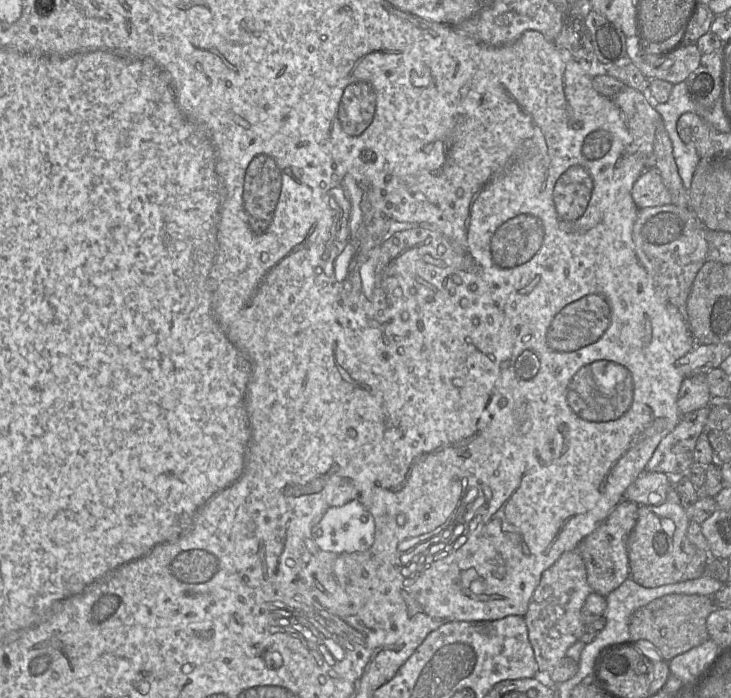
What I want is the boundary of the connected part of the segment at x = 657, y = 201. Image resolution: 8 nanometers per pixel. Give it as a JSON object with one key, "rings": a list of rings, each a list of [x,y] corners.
{"rings":[[[655,167],[645,169],[635,181],[631,195],[639,209],[668,205],[672,202],[671,195]]]}

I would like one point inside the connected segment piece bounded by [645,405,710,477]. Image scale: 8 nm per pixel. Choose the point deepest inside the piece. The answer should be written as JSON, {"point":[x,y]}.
{"point":[673,456]}

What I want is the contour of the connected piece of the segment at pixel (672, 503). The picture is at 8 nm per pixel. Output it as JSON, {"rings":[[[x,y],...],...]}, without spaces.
{"rings":[[[673,485],[669,488],[664,503],[638,507],[637,521],[627,541],[630,577],[637,584],[653,588],[704,575],[711,556],[689,541],[689,523],[687,511],[681,505],[679,494]]]}

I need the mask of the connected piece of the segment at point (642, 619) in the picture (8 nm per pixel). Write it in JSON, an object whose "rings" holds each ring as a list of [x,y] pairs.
{"rings":[[[667,594],[637,609],[629,623],[630,638],[652,644],[660,653],[660,660],[669,662],[674,657],[702,644],[709,639],[706,620],[715,609],[712,598],[703,595]]]}

